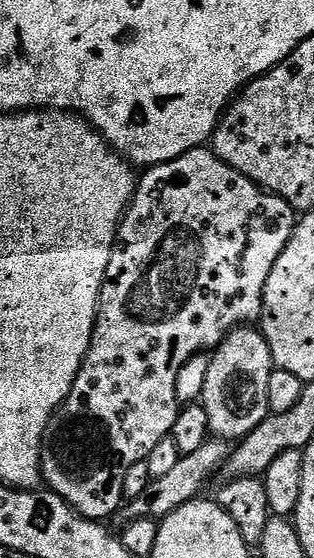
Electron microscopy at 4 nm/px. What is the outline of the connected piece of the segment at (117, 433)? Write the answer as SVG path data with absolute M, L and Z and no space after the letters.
M203 146L193 148L180 158L156 164L145 169L137 181L134 196L130 199L130 207L118 225L118 236L114 240L112 258L108 262L106 277L102 283L102 294L98 298L98 317L94 323L94 333L90 339L90 349L80 366L80 374L76 374L76 382L68 394L68 398L60 405L46 430L46 439L42 442L42 478L45 487L64 498L64 502L75 508L85 520L109 521L109 516L123 507L122 491L124 477L128 474L128 466L136 466L136 462L146 460L152 449L170 435L176 422L180 405L176 398L176 374L180 374L180 366L196 355L217 348L227 332L257 321L262 314L264 286L268 282L268 274L272 274L272 266L276 266L276 258L288 246L294 233L296 209L284 198L272 196L256 182L252 182L240 170L225 164L213 150Z

